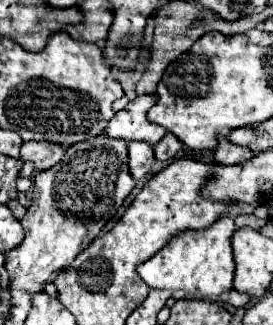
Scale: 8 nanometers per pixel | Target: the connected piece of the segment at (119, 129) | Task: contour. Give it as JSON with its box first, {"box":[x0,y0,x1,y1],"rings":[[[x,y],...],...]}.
{"box":[104,95,166,145],"rings":[[[156,95],[136,97],[112,117],[112,121],[104,129],[104,135],[112,139],[146,141],[150,145],[156,145],[166,135],[166,131],[160,129],[160,125],[152,125],[146,119],[146,113],[154,103],[156,103]]]}

